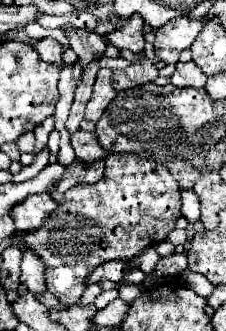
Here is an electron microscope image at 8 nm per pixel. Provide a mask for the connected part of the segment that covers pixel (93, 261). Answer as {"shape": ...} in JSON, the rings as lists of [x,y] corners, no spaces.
{"shape":[[[111,154],[107,156],[105,176],[95,184],[77,184],[75,188],[65,192],[65,204],[59,204],[55,212],[35,230],[23,234],[23,244],[27,250],[33,250],[45,262],[45,280],[47,290],[57,296],[59,302],[71,306],[77,304],[81,294],[87,288],[89,274],[103,262],[109,260],[125,260],[139,254],[143,248],[157,244],[167,238],[167,234],[175,228],[175,220],[181,216],[181,200],[179,200],[179,184],[167,172],[167,168],[155,160],[143,160],[135,154]]]}

